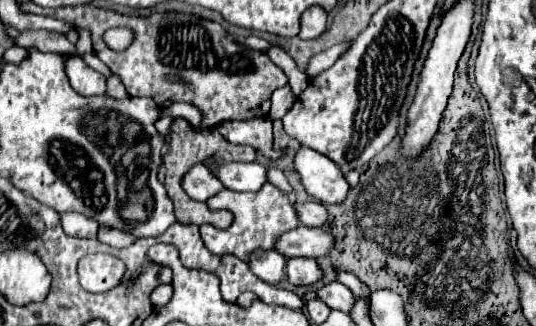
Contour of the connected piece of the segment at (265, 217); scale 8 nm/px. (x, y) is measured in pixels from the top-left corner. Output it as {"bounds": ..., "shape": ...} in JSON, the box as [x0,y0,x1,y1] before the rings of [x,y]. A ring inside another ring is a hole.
{"bounds":[200,181,298,261],"shape":[[[270,181],[264,185],[264,189],[256,191],[256,193],[236,193],[230,189],[224,189],[220,193],[216,193],[206,201],[208,207],[212,209],[226,209],[234,215],[234,221],[228,229],[218,229],[210,223],[200,225],[200,235],[204,245],[214,253],[214,255],[234,255],[238,259],[248,261],[252,251],[258,249],[274,249],[278,237],[290,229],[298,227],[298,215],[296,215],[296,207],[294,207],[294,195],[292,193],[284,193],[280,191],[276,185],[272,185]]]}

